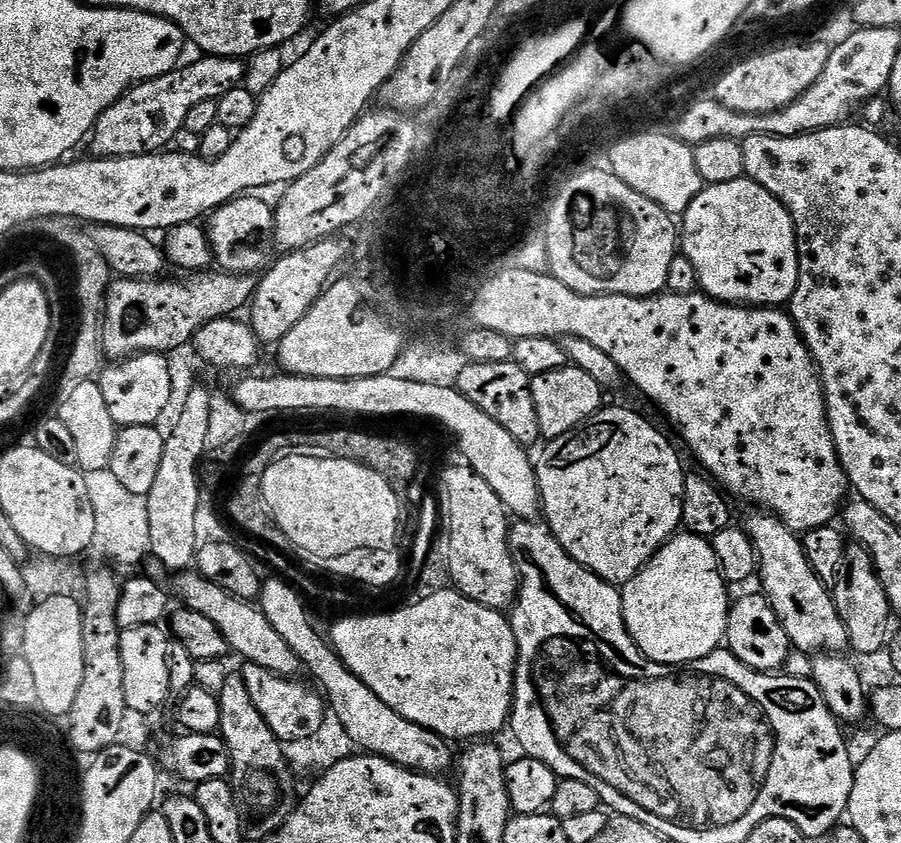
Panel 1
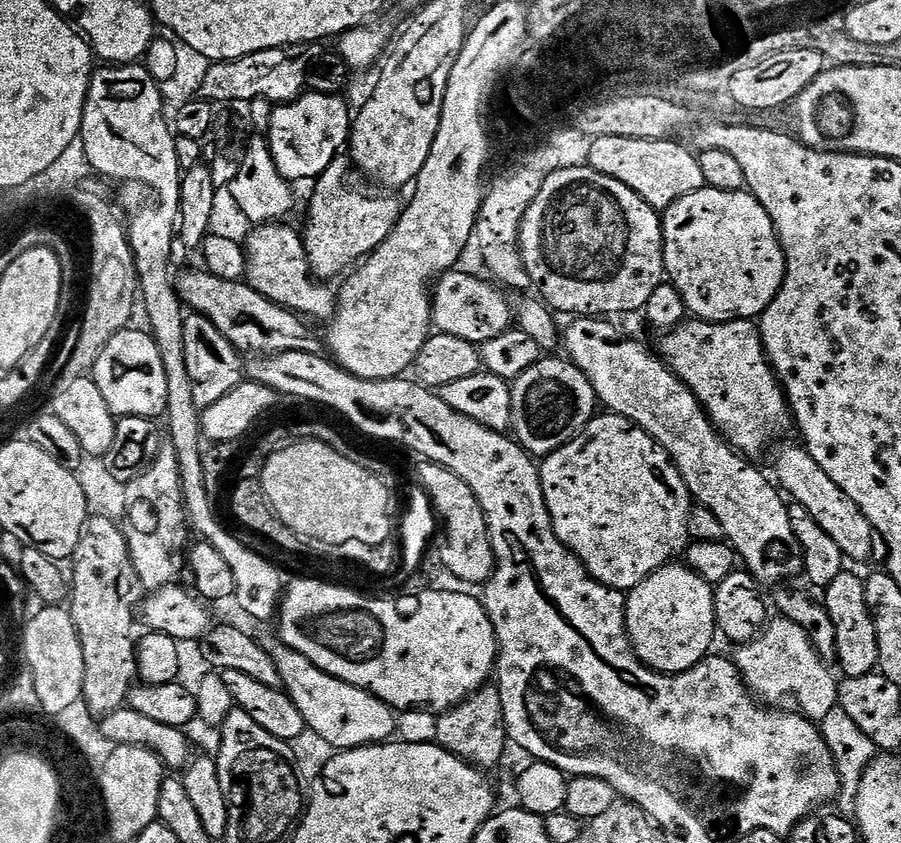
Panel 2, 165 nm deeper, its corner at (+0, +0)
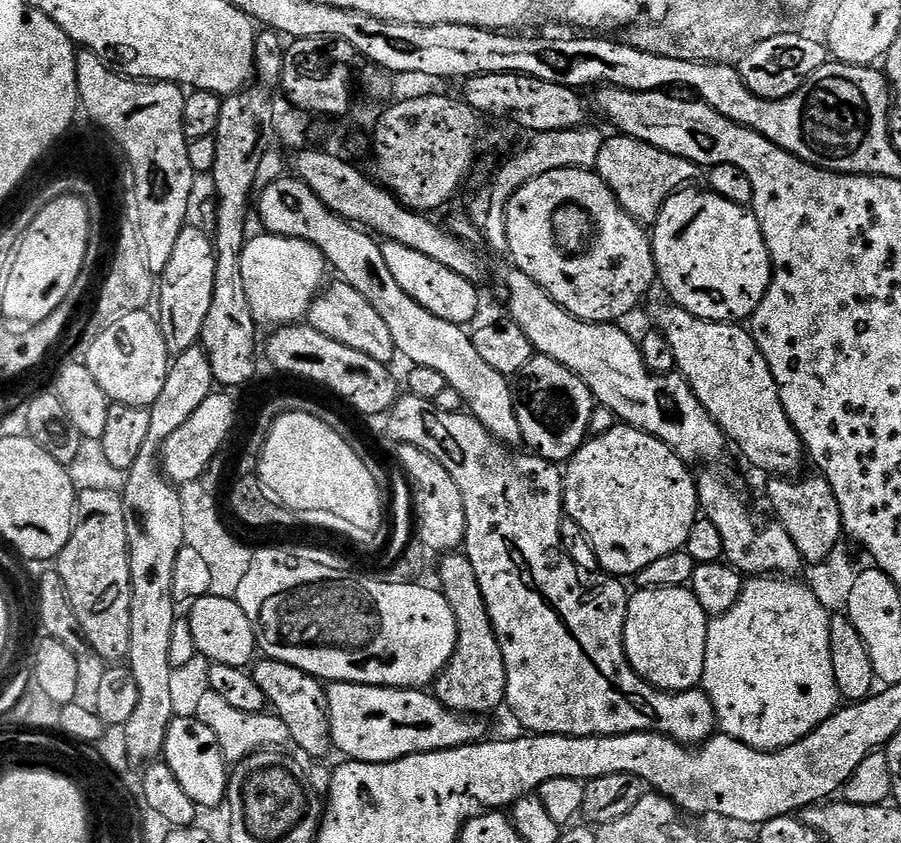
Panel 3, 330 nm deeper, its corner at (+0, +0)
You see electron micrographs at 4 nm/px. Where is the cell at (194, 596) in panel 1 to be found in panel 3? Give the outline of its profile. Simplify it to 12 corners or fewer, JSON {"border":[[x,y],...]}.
{"border":[[332,682],[332,748],[385,764],[485,739],[411,688]]}

